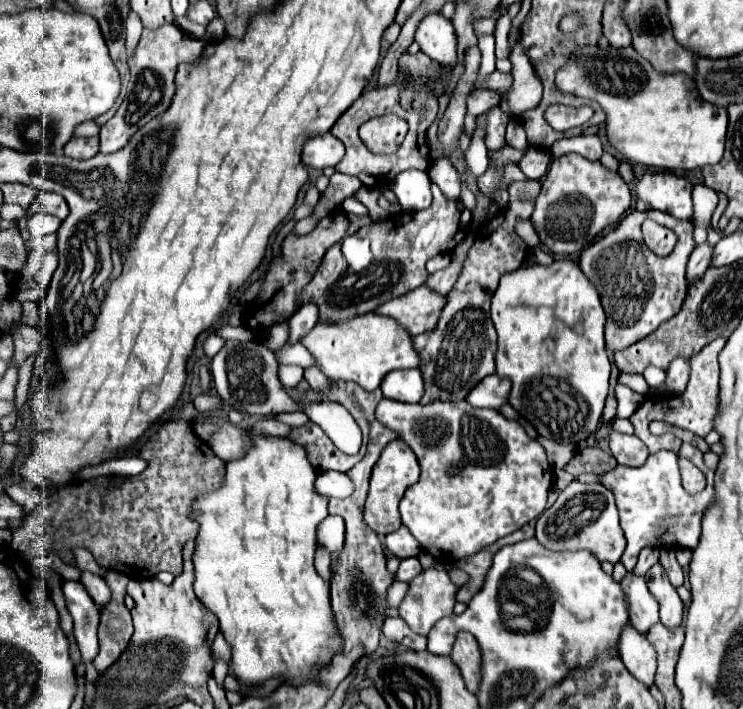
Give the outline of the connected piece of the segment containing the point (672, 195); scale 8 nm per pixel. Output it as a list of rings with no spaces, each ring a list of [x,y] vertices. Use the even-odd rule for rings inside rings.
[[[645,172],[635,180],[637,200],[647,202],[653,210],[693,222],[691,192],[693,184],[685,176],[675,176],[671,172]]]

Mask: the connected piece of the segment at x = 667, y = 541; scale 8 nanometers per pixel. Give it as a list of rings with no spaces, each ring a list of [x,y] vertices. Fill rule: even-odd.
[[[683,444],[681,452],[691,452],[691,460],[697,468],[707,476],[707,488],[699,494],[687,494],[681,484],[681,472],[677,466],[677,458],[669,450],[659,450],[649,454],[647,462],[639,468],[615,466],[611,472],[601,474],[601,484],[607,486],[615,494],[615,502],[619,508],[621,528],[627,538],[627,548],[621,556],[621,562],[627,570],[633,570],[637,564],[637,556],[643,548],[689,548],[693,550],[701,538],[701,520],[703,512],[715,502],[715,470],[707,468],[703,462],[703,452],[693,444]]]

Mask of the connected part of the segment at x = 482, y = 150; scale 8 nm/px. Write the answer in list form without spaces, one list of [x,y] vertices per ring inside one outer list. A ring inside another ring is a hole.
[[[479,132],[473,134],[473,140],[465,154],[465,160],[467,160],[467,166],[471,168],[471,172],[475,174],[475,178],[487,170],[489,156],[487,156],[487,148],[483,144],[483,134],[479,134]]]

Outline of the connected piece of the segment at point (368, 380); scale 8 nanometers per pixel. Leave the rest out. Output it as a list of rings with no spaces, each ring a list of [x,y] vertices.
[[[363,314],[339,322],[317,322],[315,328],[301,338],[301,344],[311,352],[315,368],[329,380],[353,380],[365,390],[379,388],[383,376],[399,368],[419,368],[421,360],[411,344],[411,336],[391,318]]]

